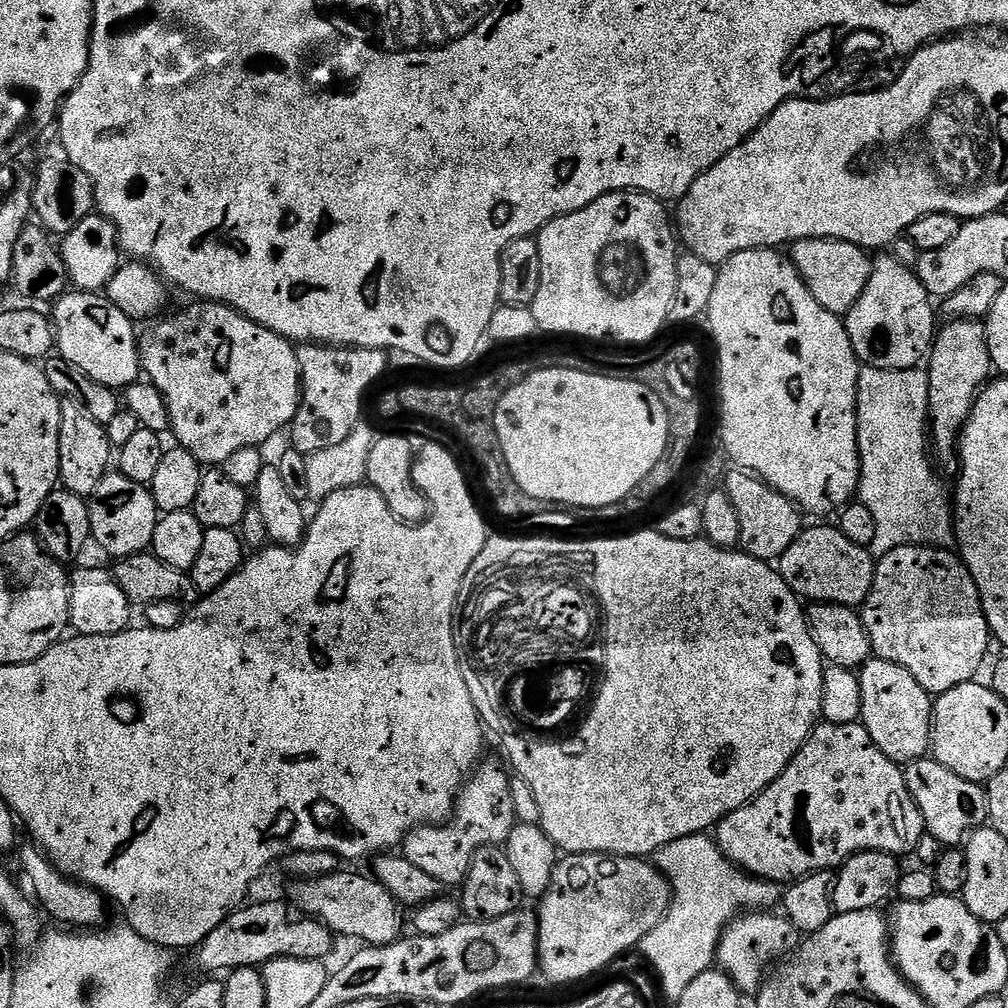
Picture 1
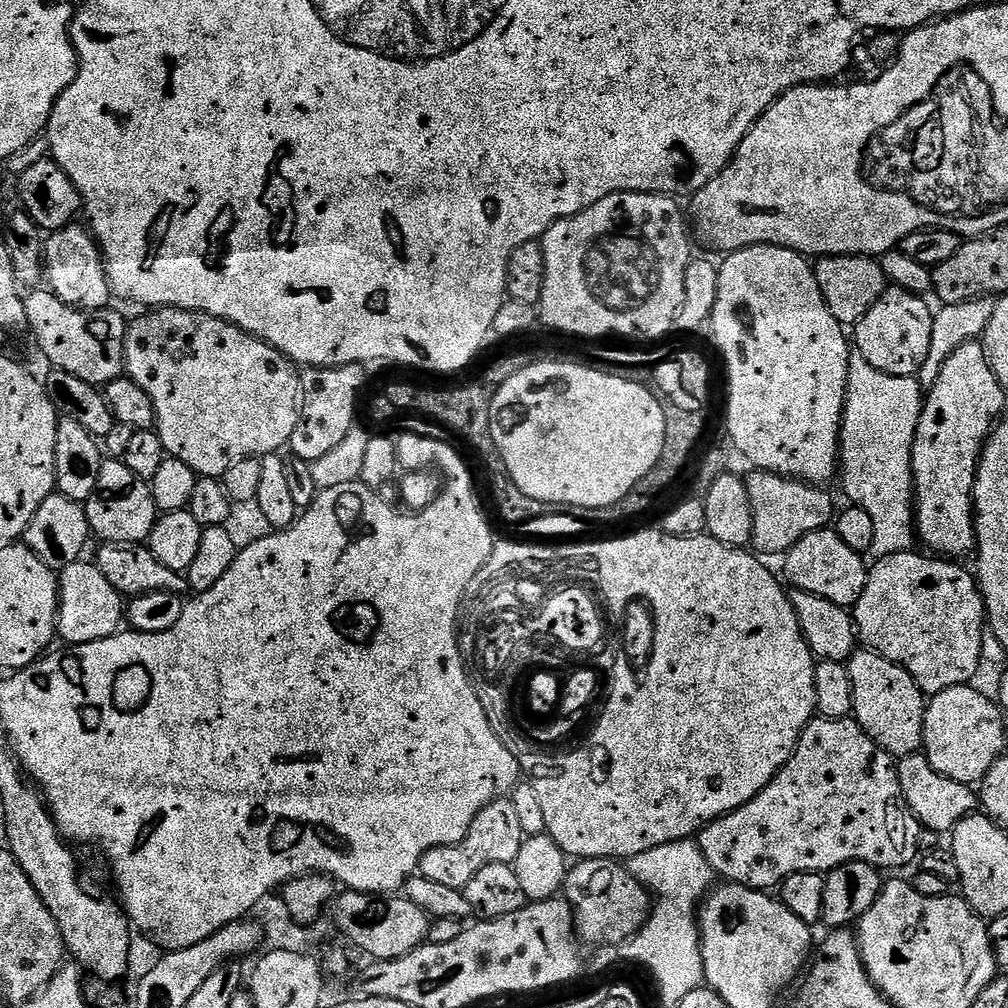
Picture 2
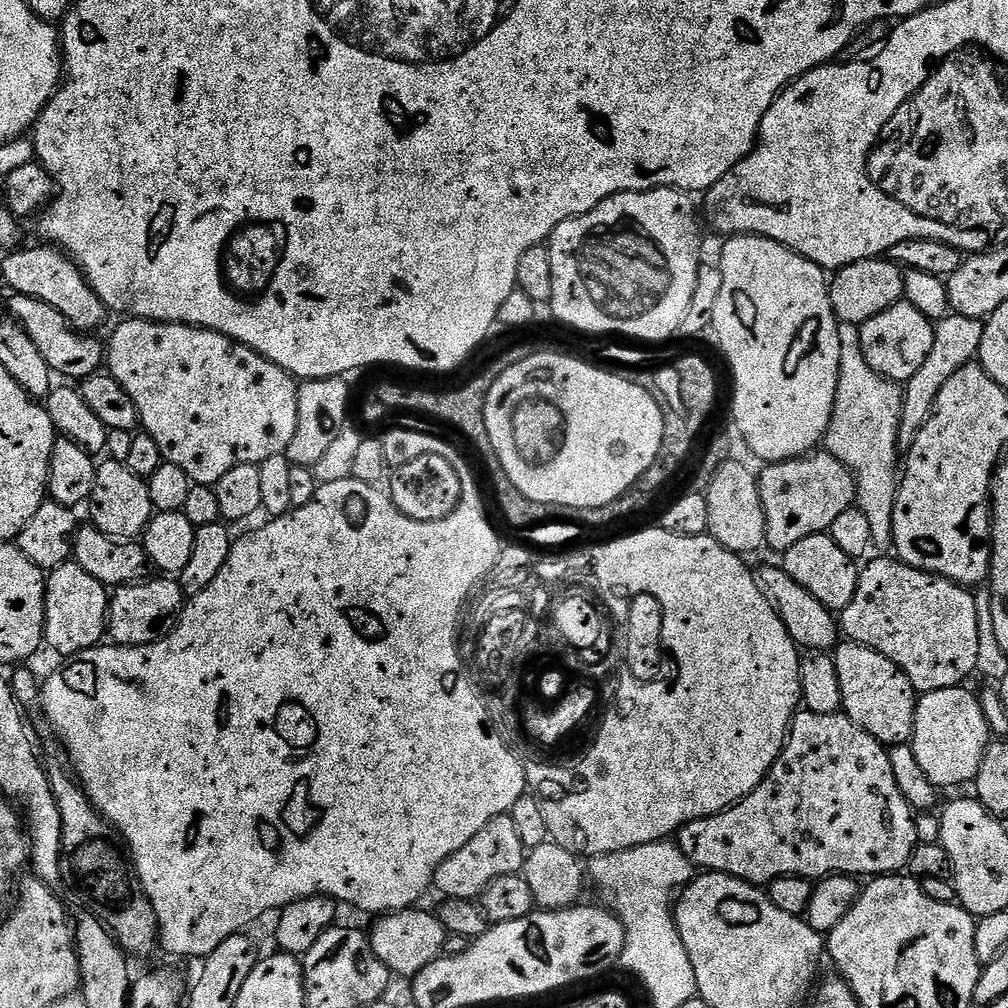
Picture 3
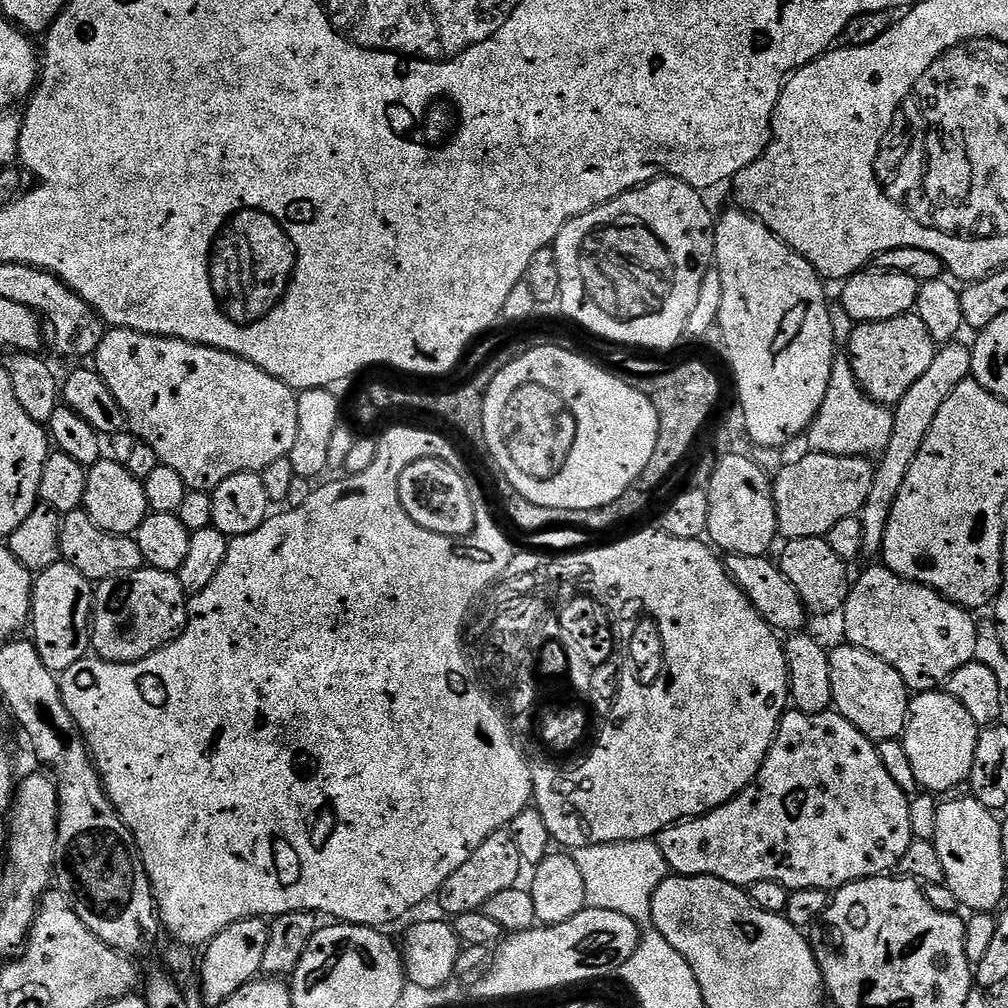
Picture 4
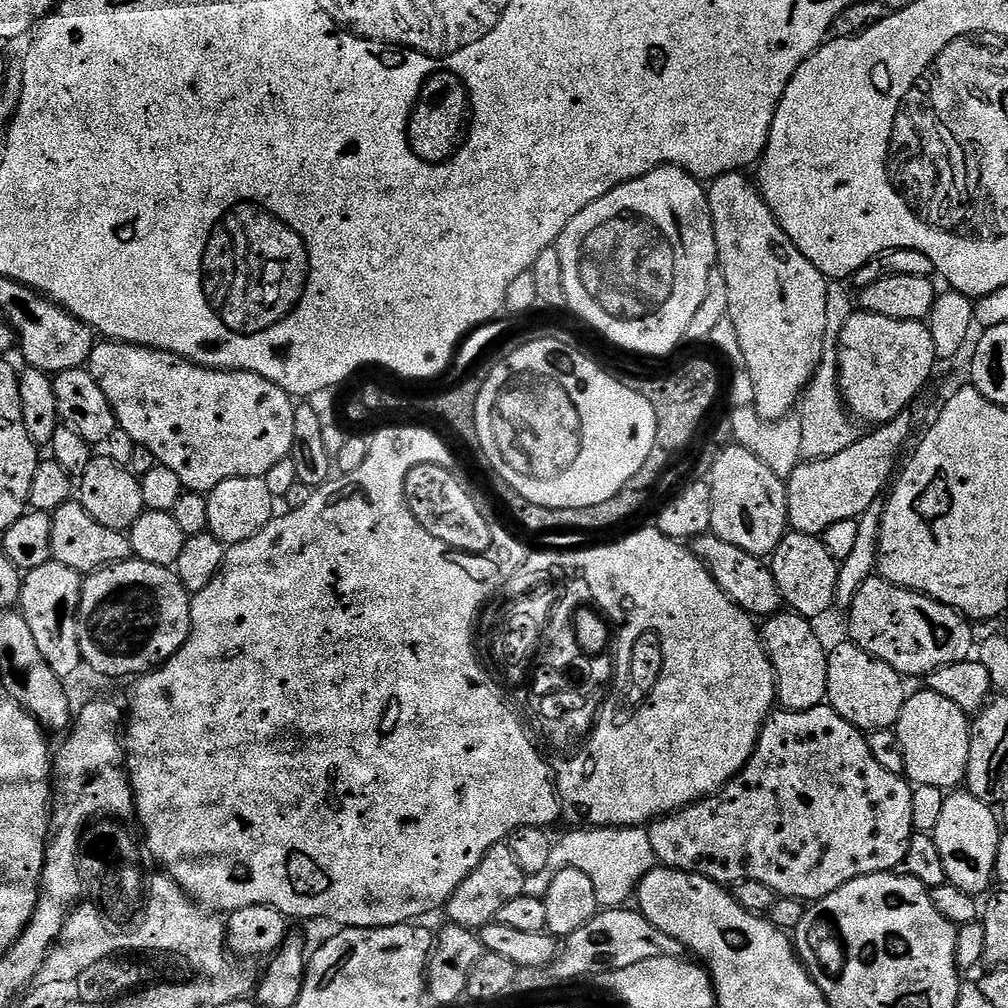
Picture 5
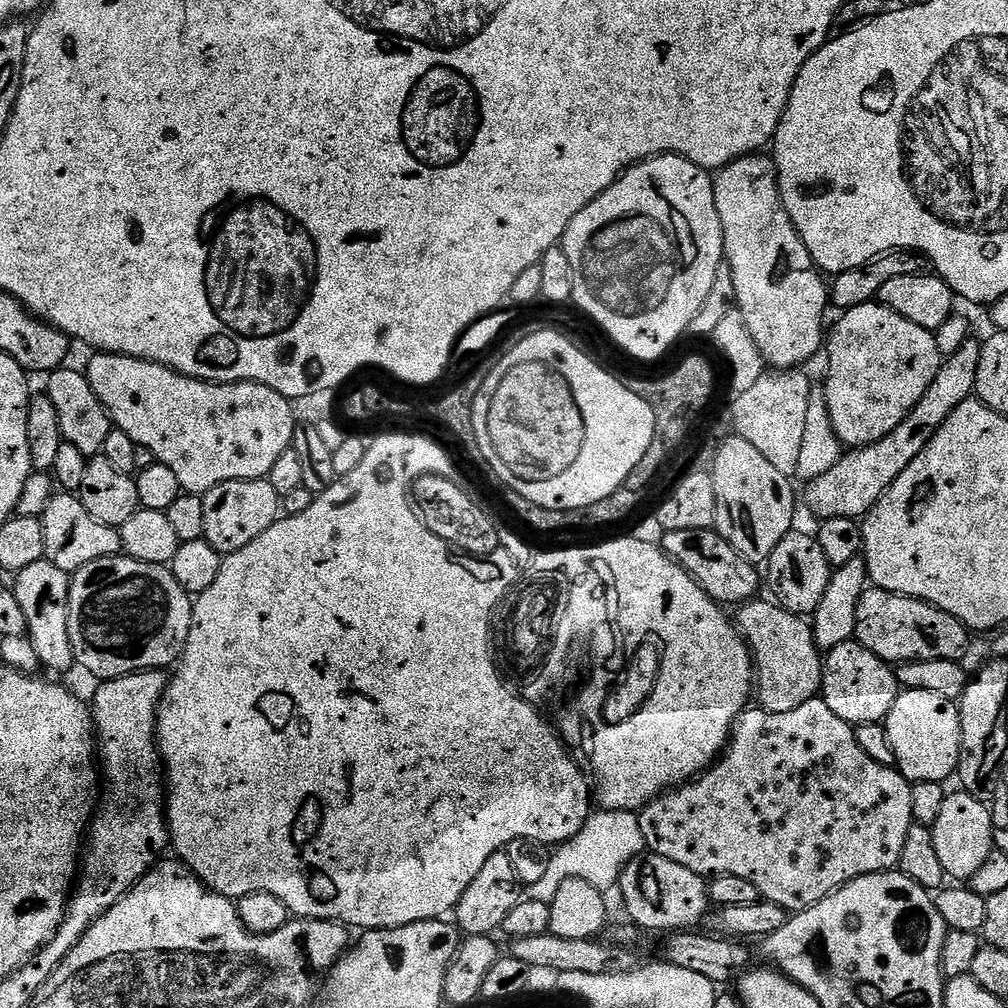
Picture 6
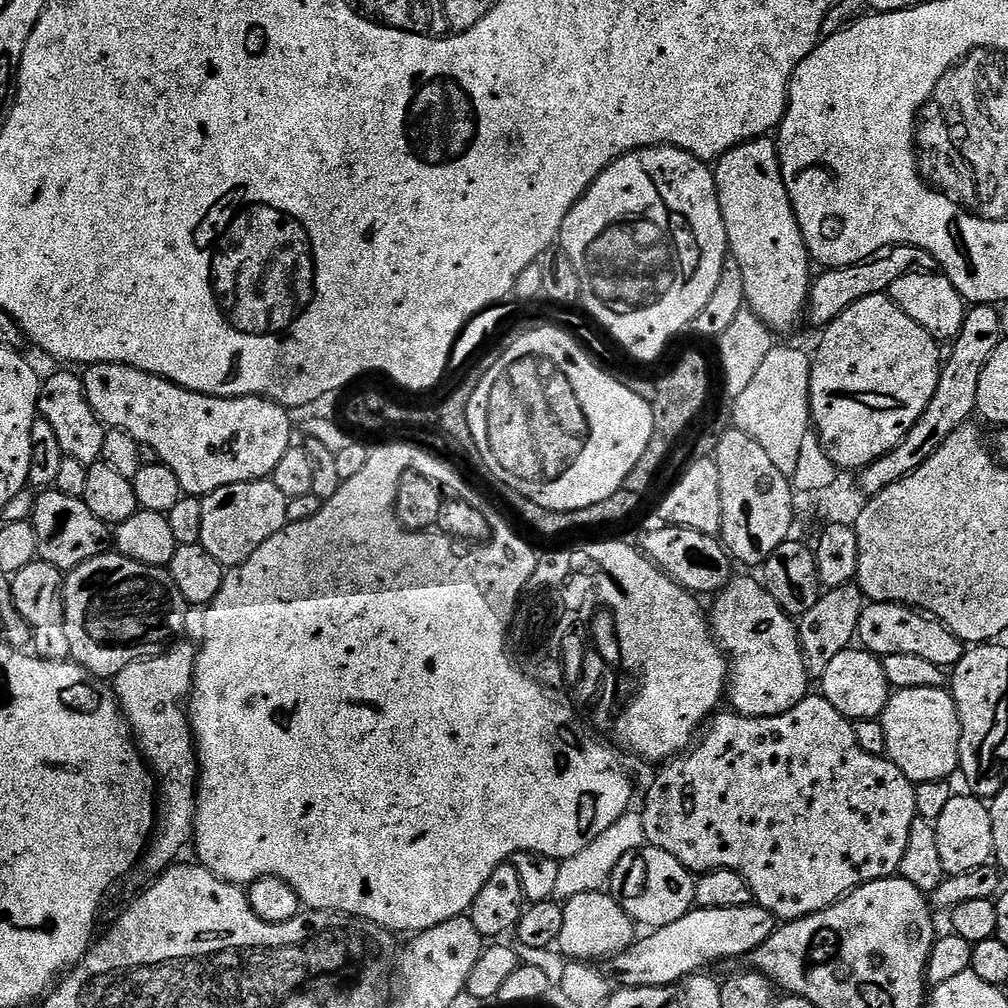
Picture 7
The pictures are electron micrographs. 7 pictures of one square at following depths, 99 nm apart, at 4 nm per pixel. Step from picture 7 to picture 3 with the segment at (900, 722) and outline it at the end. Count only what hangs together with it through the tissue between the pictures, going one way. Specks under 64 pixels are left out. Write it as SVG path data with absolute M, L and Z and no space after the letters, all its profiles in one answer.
M967 687L947 688L923 693L916 702L916 717L910 747L922 774L937 788L971 785L982 766L982 758L990 743L986 714L979 695L967 692Z

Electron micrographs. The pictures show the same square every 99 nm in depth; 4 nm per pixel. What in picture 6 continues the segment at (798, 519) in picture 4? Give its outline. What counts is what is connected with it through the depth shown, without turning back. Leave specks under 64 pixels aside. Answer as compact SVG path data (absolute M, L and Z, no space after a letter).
M969 338L956 354L950 355L943 361L934 374L934 382L930 382L930 390L922 394L922 402L910 410L910 414L886 438L874 442L865 448L854 448L845 451L838 463L822 474L822 478L814 478L807 485L808 504L819 515L821 521L846 518L856 520L867 516L868 511L886 494L886 490L922 454L926 442L934 438L938 426L962 406L962 402L973 399L978 378L978 362L980 361L981 341Z

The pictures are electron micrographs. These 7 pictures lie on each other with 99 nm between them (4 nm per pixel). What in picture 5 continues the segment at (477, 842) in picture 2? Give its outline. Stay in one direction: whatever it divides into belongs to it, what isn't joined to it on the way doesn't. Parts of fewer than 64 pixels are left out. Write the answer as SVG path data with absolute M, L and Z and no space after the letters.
M507 843L495 844L486 854L486 858L482 858L482 862L478 862L478 866L474 866L474 870L466 874L466 878L462 878L462 882L448 899L447 923L473 930L493 923L498 910L502 910L506 902L524 895L524 877L522 866L518 866L518 861L514 858L514 850L510 850Z

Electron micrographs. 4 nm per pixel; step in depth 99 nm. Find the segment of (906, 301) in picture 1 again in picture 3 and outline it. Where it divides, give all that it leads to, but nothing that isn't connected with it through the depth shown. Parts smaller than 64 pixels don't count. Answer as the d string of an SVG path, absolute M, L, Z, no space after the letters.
M901 302L860 325L860 345L866 362L870 362L874 371L887 380L907 382L922 370L930 346L934 346L934 324L915 306Z

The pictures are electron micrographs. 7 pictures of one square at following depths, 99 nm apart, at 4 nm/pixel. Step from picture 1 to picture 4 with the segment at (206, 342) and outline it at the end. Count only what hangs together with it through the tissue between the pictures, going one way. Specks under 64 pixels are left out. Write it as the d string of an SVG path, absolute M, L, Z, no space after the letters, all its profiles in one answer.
M109 327L94 357L95 371L110 386L122 406L127 431L154 449L160 463L170 466L194 492L211 493L239 472L263 472L270 462L287 456L298 438L297 393L266 374L254 362L205 344L191 344L173 336L151 336L129 328Z

